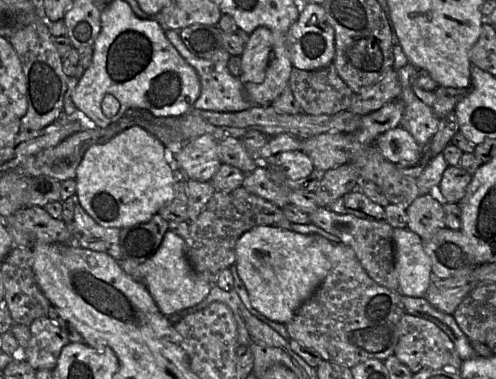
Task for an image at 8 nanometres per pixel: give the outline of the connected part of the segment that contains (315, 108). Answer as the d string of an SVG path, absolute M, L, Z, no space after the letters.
M333 64L312 71L293 67L288 86L301 112L307 115L333 115L349 110L354 97Z

